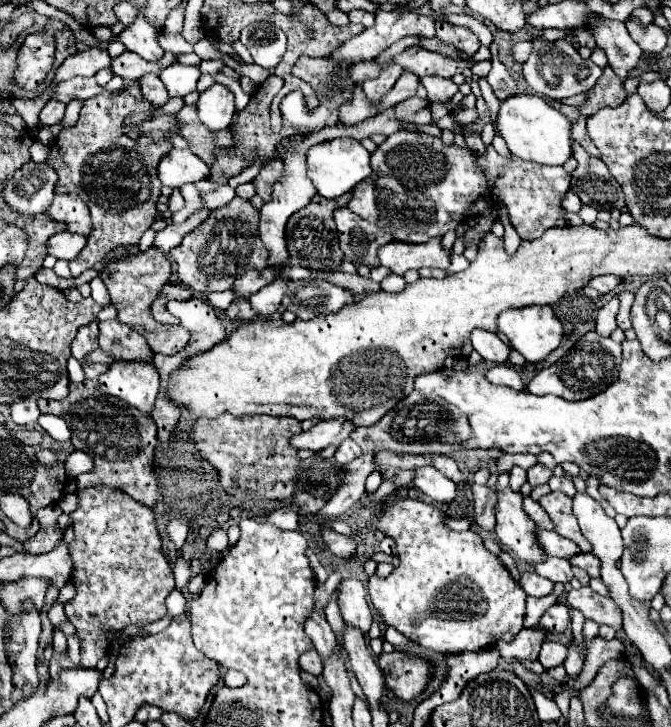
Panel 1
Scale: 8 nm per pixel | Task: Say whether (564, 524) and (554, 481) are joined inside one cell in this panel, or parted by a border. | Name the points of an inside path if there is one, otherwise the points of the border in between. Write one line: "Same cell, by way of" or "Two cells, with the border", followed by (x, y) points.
Two cells, with the border (552, 491), (562, 492), (563, 494), (566, 494), (567, 496), (569, 496), (569, 498), (572, 499)

